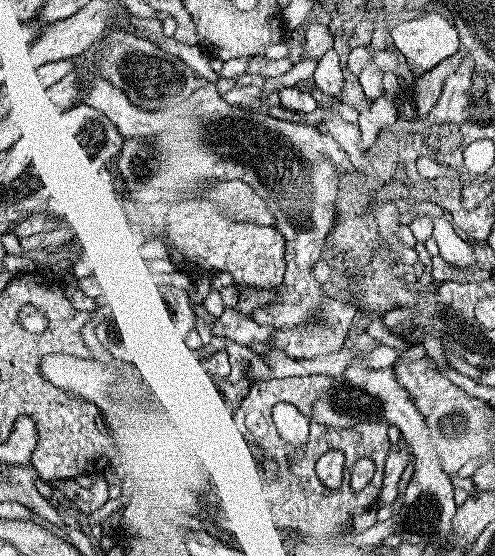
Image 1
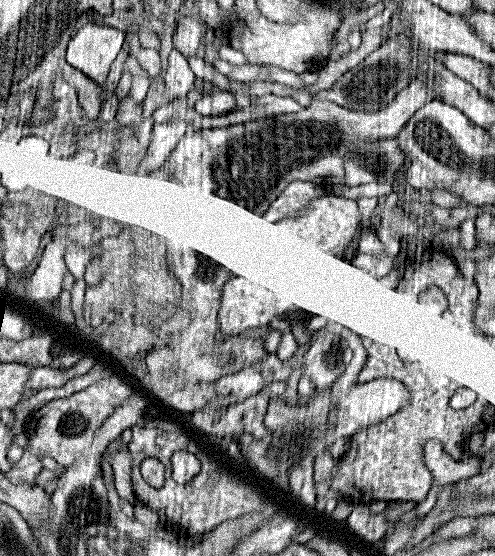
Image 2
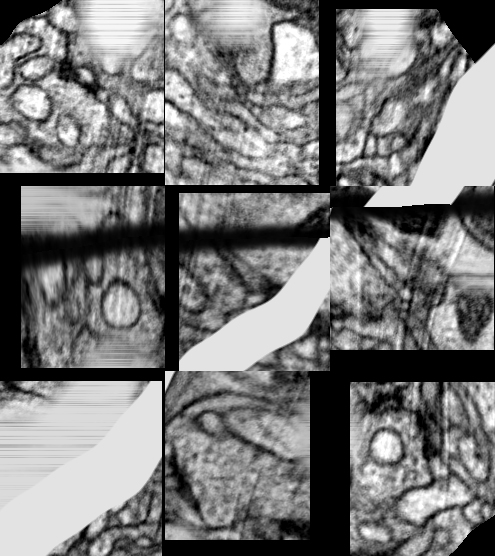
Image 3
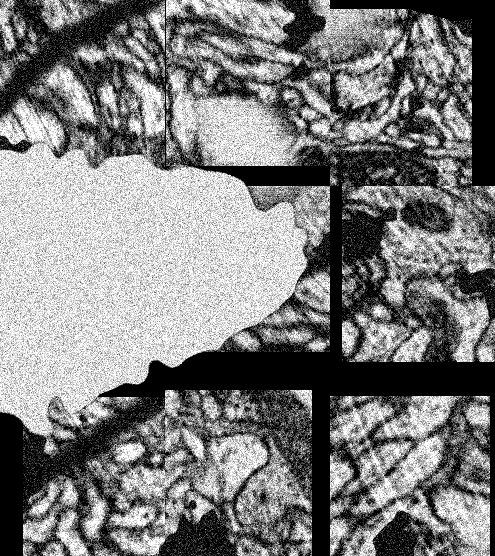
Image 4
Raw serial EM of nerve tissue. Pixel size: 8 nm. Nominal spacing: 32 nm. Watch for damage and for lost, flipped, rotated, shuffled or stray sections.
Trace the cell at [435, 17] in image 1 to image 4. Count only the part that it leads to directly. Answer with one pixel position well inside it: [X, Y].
[229, 462]

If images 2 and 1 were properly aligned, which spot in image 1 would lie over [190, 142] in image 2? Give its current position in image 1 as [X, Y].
[326, 140]

